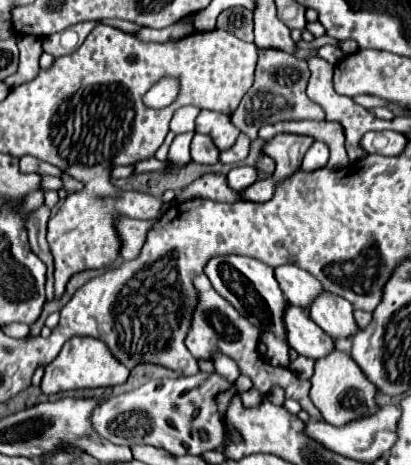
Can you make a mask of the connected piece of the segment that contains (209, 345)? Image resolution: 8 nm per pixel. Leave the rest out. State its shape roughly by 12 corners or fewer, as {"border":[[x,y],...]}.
{"border":[[195,277],[199,307],[185,345],[197,361],[231,357],[267,395],[281,387],[313,419],[311,383],[257,351],[261,331]]}

